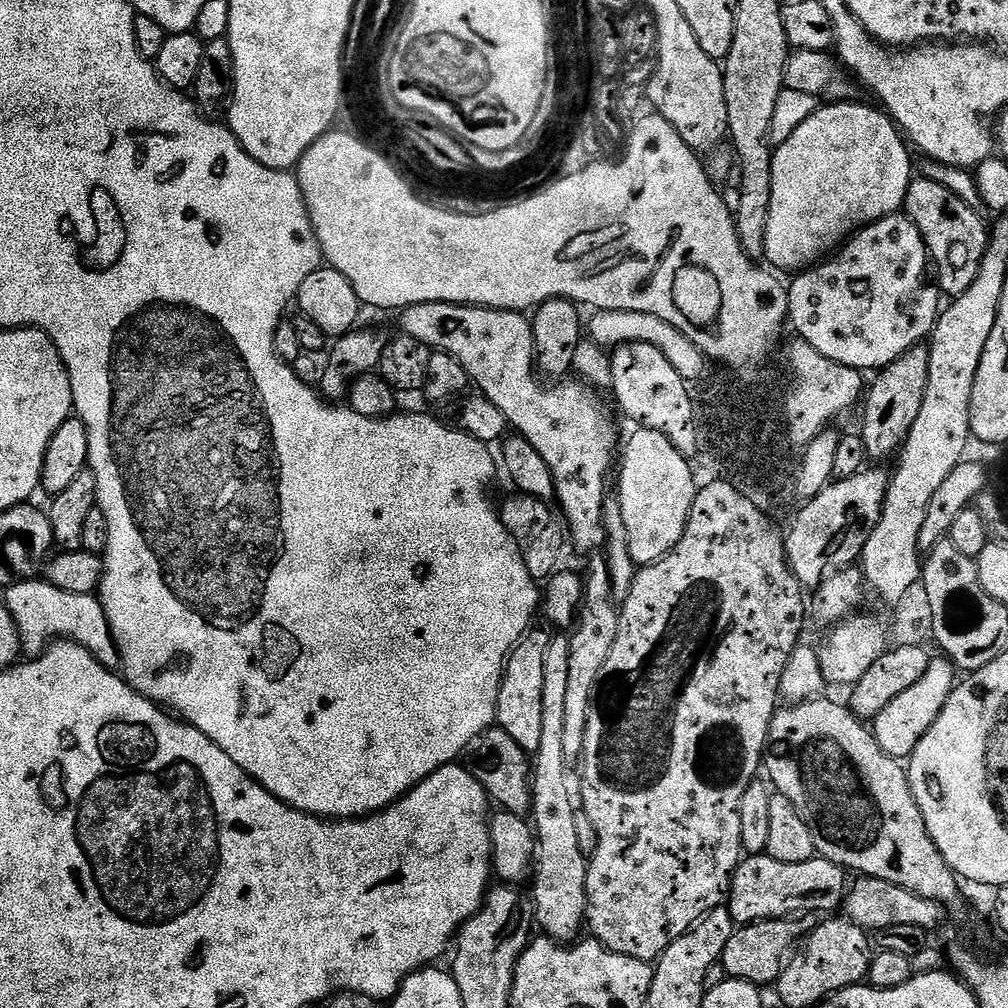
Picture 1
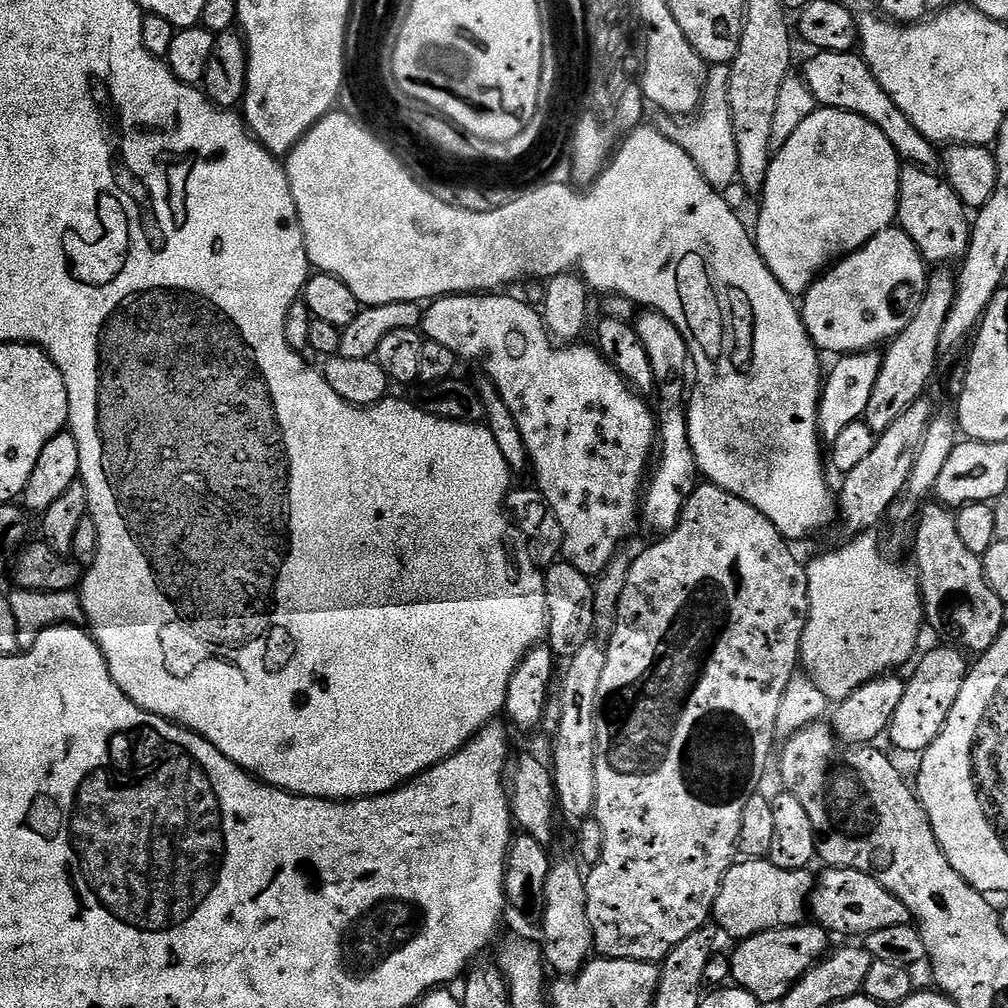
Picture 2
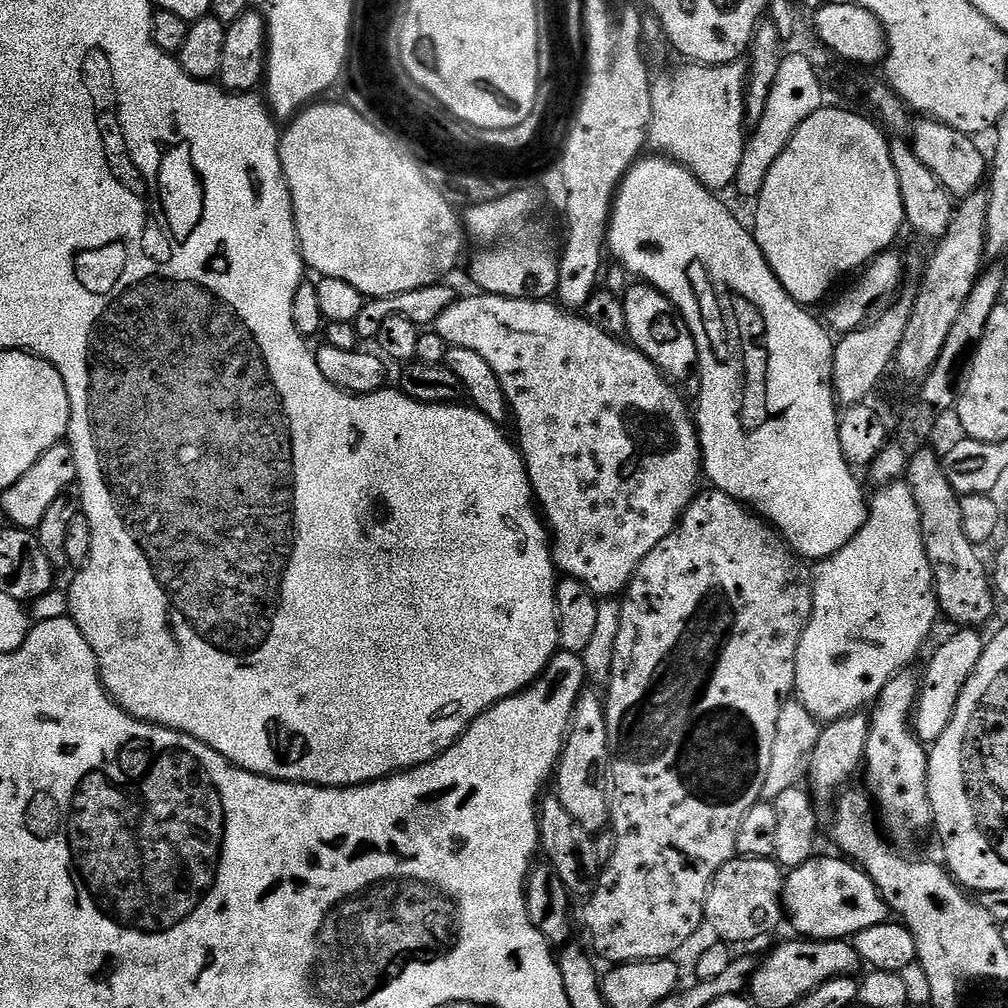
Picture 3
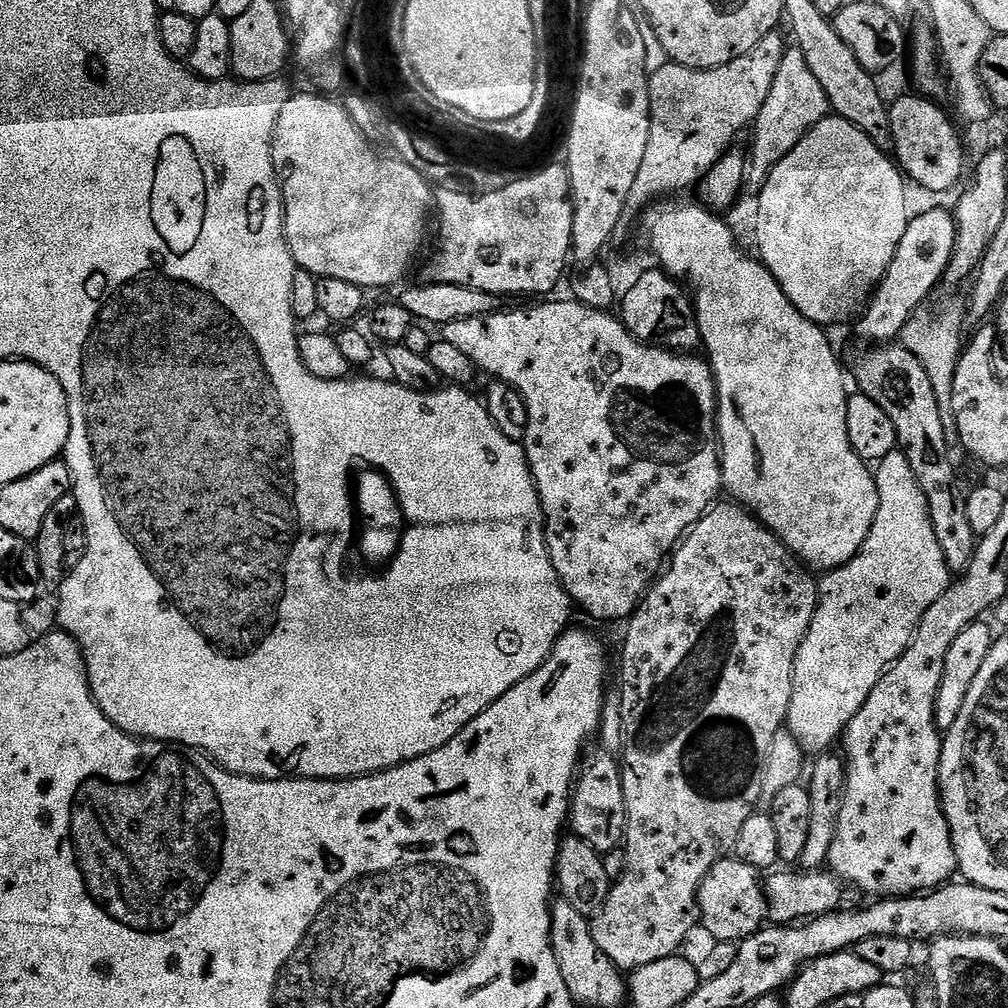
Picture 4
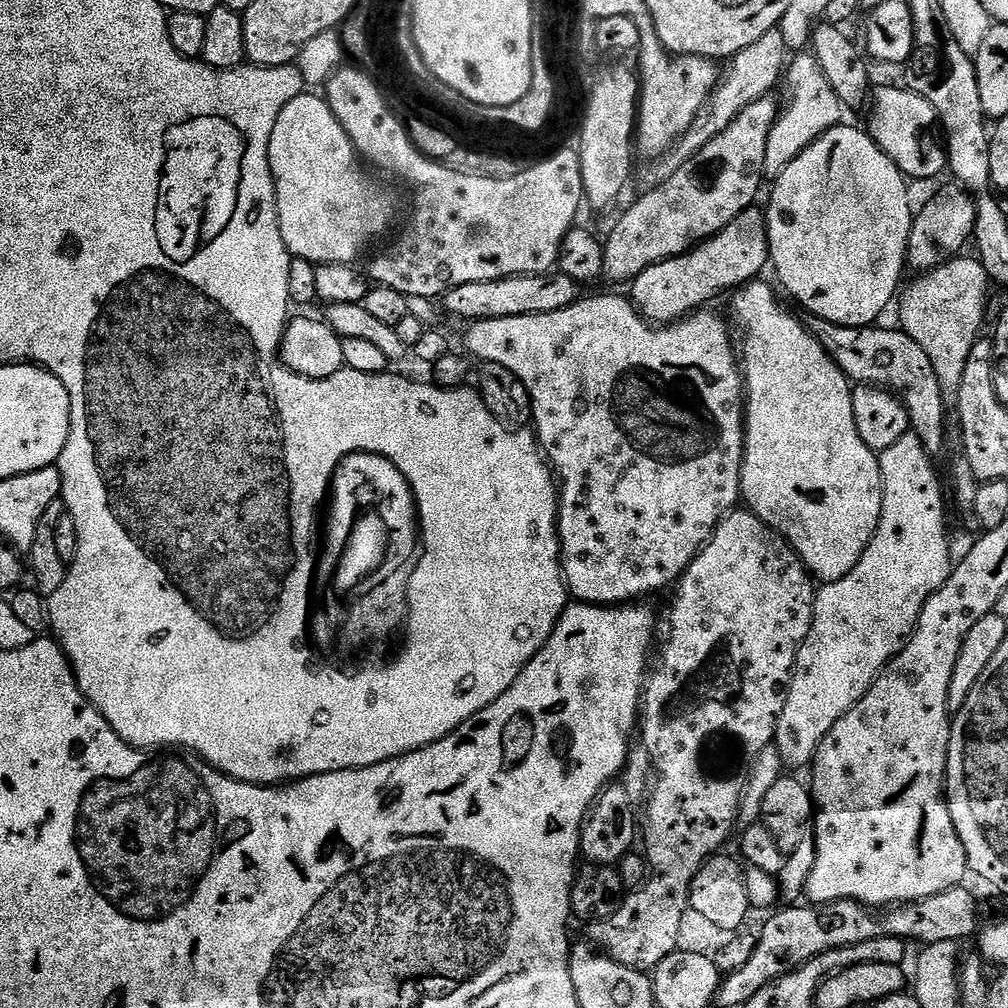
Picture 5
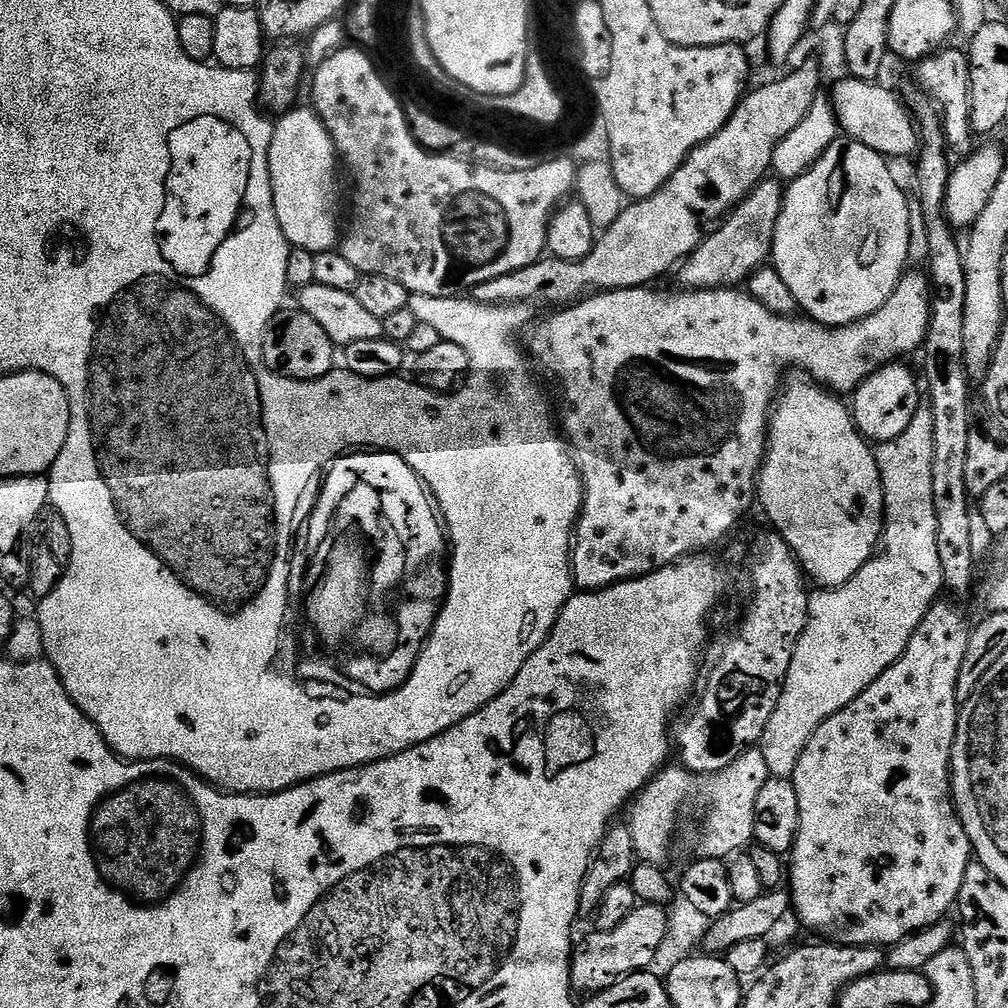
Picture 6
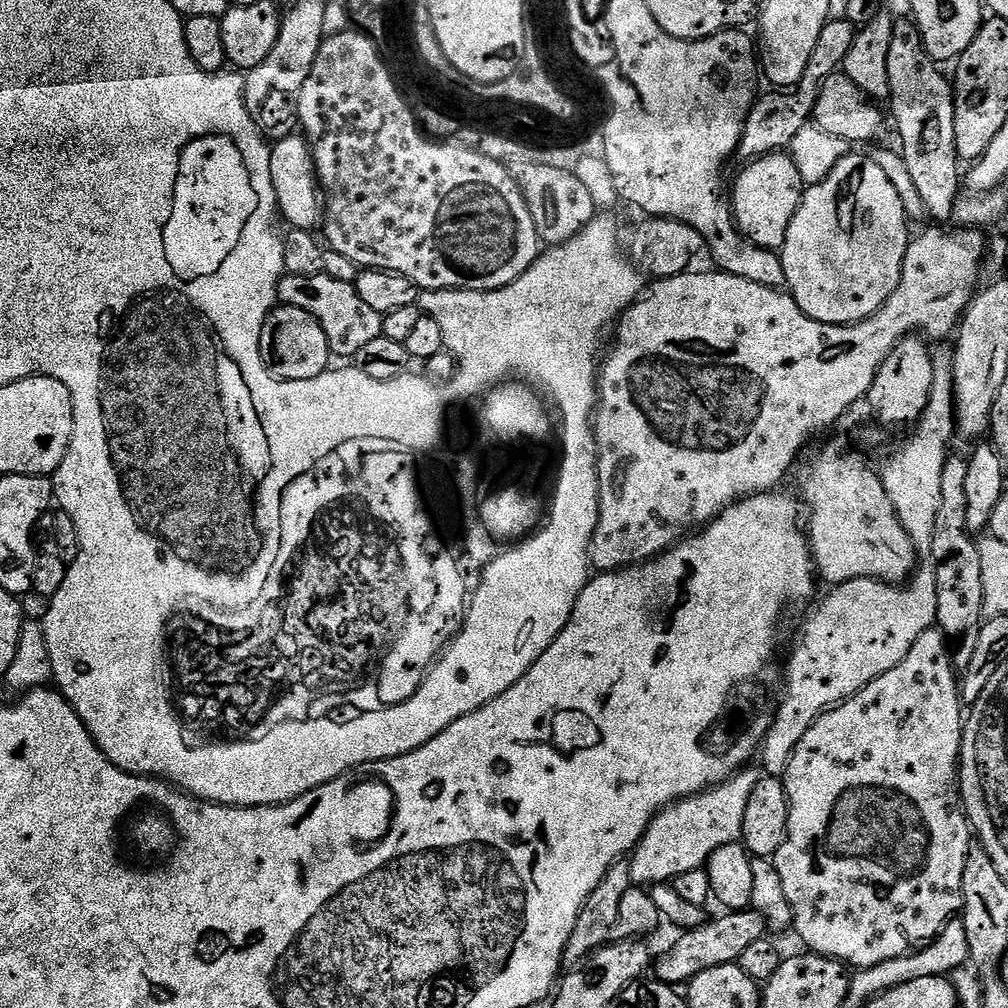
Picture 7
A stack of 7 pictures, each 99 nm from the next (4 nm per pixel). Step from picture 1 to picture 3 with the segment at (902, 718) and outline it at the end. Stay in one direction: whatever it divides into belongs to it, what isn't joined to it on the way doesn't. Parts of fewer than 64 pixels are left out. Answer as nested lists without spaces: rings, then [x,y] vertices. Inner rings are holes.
[[[960,628],[956,630],[953,636],[948,636],[936,648],[936,653],[928,660],[928,669],[925,670],[924,676],[920,680],[920,697],[916,700],[916,710],[914,713],[914,727],[916,737],[919,738],[921,744],[931,746],[938,742],[938,738],[942,738],[942,734],[946,734],[946,726],[950,726],[950,722],[954,718],[954,710],[958,706],[958,698],[962,698],[962,690],[966,690],[966,682],[970,682],[970,678],[978,670],[978,662],[984,653],[986,643],[985,637],[980,637],[981,633],[974,628]]]

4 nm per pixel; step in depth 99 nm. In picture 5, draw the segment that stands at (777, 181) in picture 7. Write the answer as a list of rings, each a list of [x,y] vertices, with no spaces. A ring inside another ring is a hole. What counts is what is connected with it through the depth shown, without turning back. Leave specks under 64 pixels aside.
[[[753,206],[738,214],[730,226],[695,245],[683,256],[663,260],[642,270],[630,284],[630,299],[637,312],[653,326],[667,326],[711,305],[708,303],[718,299],[723,292],[731,293],[753,283],[759,277],[756,275],[770,264],[768,218],[758,209]]]

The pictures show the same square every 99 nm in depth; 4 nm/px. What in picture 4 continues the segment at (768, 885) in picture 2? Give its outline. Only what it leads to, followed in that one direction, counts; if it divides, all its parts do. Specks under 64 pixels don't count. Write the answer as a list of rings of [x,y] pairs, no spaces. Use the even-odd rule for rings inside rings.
[[[735,858],[720,860],[706,874],[696,895],[698,920],[716,942],[739,942],[765,927],[768,903],[764,897],[764,880],[754,866]]]

